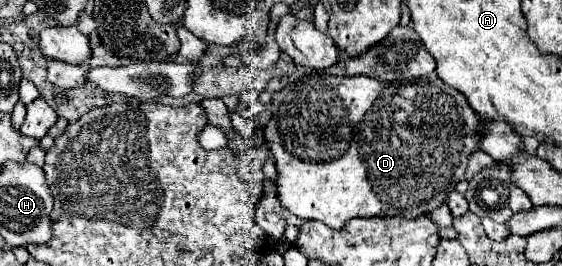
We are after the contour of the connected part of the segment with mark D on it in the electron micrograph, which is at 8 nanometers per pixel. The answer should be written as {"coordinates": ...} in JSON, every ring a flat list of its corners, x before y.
{"coordinates":[[311,71,309,75,289,83,283,91,273,93,271,101,271,121,265,127,265,141,269,145,271,155,275,157,277,163,277,191,279,199,285,209,289,209,293,215,299,219,309,219,309,221,323,221,325,225,333,229,343,229,347,221,355,217,405,217,405,219,417,219,433,209,437,209,445,197,455,191,455,183,465,179,465,169,467,169,467,159,473,151,479,149,477,141,477,129,479,129,479,117,473,113,465,97,445,85,435,73,433,77,423,77,423,79,413,79,413,81,373,81,371,77,335,77,327,71]]}

